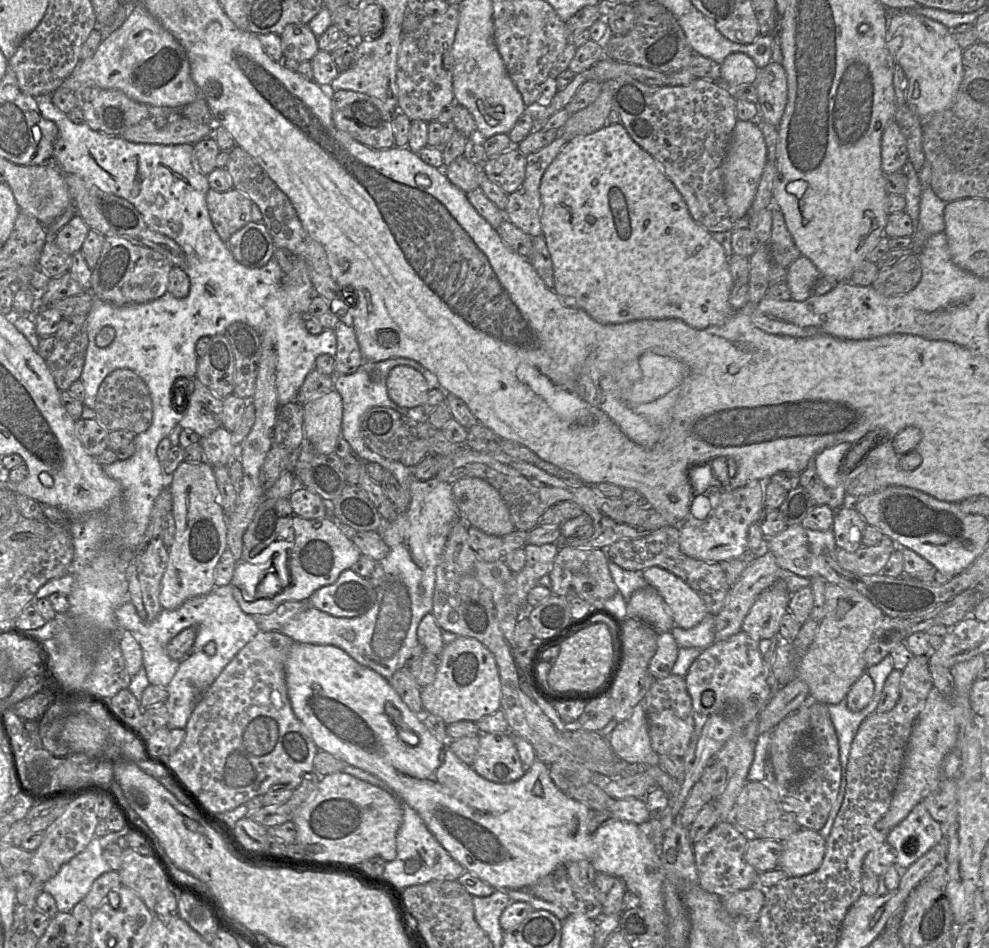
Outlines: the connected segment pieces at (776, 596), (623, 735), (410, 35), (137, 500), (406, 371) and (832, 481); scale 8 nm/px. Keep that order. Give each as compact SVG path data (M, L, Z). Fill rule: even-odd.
M780 578L764 590L745 616L741 631L755 639L770 639L779 636L779 625L788 611L791 593Z
M644 698L628 719L617 724L607 741L616 756L627 763L642 767L659 764L659 755L651 746Z
M449 5L440 15L422 16L415 30L403 33L396 72L398 111L411 121L434 121L443 108L454 103L452 46L458 21L459 5Z
M35 97L41 115L53 121L58 128L53 161L63 173L71 173L82 178L86 183L95 185L106 193L112 193L129 201L142 216L147 226L175 241L186 257L184 271L190 280L189 294L185 298L176 298L168 291L160 298L147 303L115 305L93 296L91 310L86 318L88 345L80 380L85 388L84 405L93 409L100 384L110 373L117 369L134 371L147 385L152 400L152 423L140 434L136 434L134 454L126 460L117 460L102 465L105 473L121 485L121 495L108 507L93 512L109 516L114 525L121 529L121 540L114 544L116 550L134 550L143 540L143 535L150 520L155 500L161 491L168 486L161 462L157 457L157 446L160 441L170 435L180 422L182 412L175 402L176 382L181 378L194 378L197 370L197 341L203 336L212 337L224 334L226 328L235 321L242 321L252 326L261 335L266 330L274 330L276 346L276 390L280 406L294 402L307 375L315 369L316 358L321 354L336 355L336 335L334 330L324 330L319 335L310 334L305 327L307 315L290 312L285 305L285 292L282 288L282 272L274 256L260 268L249 268L235 260L227 244L221 240L212 224L206 194L210 190L208 178L198 170L193 161L192 144L160 145L133 143L121 136L110 136L92 130L85 122L73 123L65 113L57 108L50 97ZM106 326L115 331L112 343L104 348L96 344L96 336Z
M406 365L396 366L390 371L386 387L389 398L405 409L422 408L429 392L424 376Z
M844 442L826 448L815 456L817 474L827 486L835 487L840 483L842 460L852 446L853 443Z

